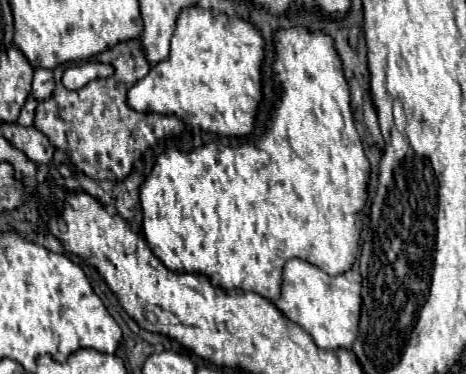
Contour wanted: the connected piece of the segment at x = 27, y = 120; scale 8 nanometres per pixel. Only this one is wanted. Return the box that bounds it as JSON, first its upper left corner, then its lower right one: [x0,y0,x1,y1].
[17,98,37,126]

